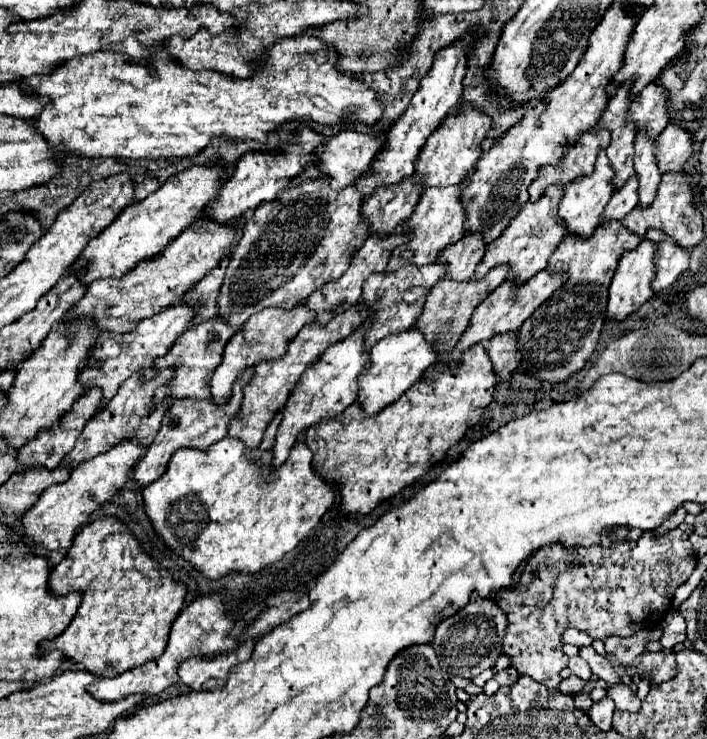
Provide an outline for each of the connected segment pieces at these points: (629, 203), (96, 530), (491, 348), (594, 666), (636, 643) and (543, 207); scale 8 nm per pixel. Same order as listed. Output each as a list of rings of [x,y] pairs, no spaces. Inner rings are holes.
[[[633,174],[625,184],[623,188],[619,188],[613,198],[609,200],[609,204],[605,206],[605,214],[603,214],[603,220],[621,220],[627,212],[631,212],[637,202],[639,202],[639,196],[637,196],[637,188],[639,188],[639,178],[637,174]]]
[[[103,516],[87,524],[75,538],[67,556],[53,568],[49,576],[49,588],[53,594],[69,594],[71,590],[83,590],[81,606],[67,630],[53,642],[43,642],[43,650],[61,650],[67,658],[79,662],[85,670],[113,678],[125,670],[137,668],[147,660],[163,654],[173,620],[183,608],[187,584],[173,578],[173,572],[161,568],[155,556],[143,550],[141,542],[129,528],[115,516]]]
[[[517,332],[495,334],[489,340],[481,342],[491,356],[493,368],[501,380],[509,380],[511,372],[517,368],[519,362],[519,348],[517,348]]]
[[[583,646],[583,648],[579,648],[579,656],[581,656],[583,660],[587,660],[587,664],[589,664],[591,670],[593,670],[593,674],[597,674],[597,676],[599,676],[601,680],[605,680],[607,684],[617,684],[617,682],[621,682],[619,676],[615,674],[615,670],[611,668],[611,664],[609,664],[601,654],[597,654],[593,646]]]
[[[655,626],[651,630],[643,630],[643,632],[635,634],[633,638],[623,638],[623,640],[619,636],[609,636],[605,640],[605,650],[617,654],[619,664],[629,666],[639,654],[645,652],[645,648],[647,648],[647,644],[651,640],[659,640],[661,636],[663,636],[663,628],[661,626]]]
[[[553,184],[545,190],[545,194],[537,202],[531,202],[531,200],[525,202],[523,208],[519,210],[519,214],[515,218],[511,218],[511,224],[503,230],[501,238],[497,238],[495,242],[491,242],[487,246],[487,254],[485,254],[481,266],[475,270],[473,278],[485,276],[487,270],[491,270],[493,266],[499,266],[503,262],[507,262],[511,266],[511,276],[517,278],[519,282],[529,280],[539,270],[545,270],[549,256],[555,252],[559,242],[567,234],[567,226],[565,226],[563,218],[559,218],[559,214],[557,214],[557,204],[559,204],[563,192],[565,192],[563,186]]]

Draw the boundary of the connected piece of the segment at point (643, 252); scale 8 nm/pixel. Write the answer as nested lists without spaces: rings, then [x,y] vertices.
[[[645,238],[635,250],[625,250],[623,256],[619,258],[617,270],[615,270],[611,286],[609,286],[609,302],[607,302],[607,316],[609,318],[623,320],[653,296],[651,282],[655,280],[655,262],[659,258],[657,246],[659,246],[657,242]]]

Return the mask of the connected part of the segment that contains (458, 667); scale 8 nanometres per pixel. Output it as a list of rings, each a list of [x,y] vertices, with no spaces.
[[[473,592],[465,608],[461,608],[449,618],[443,618],[437,624],[431,646],[437,652],[439,664],[443,666],[445,672],[457,674],[463,678],[473,678],[483,670],[489,670],[495,666],[495,660],[503,648],[505,630],[507,630],[507,616],[497,606],[497,602],[491,598],[481,598],[477,592]]]

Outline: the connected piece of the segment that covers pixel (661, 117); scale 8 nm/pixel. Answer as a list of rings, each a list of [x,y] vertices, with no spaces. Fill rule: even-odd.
[[[659,78],[649,82],[633,100],[635,110],[635,124],[637,130],[645,130],[649,138],[657,138],[667,126],[669,114],[669,92],[665,86],[659,84]]]

